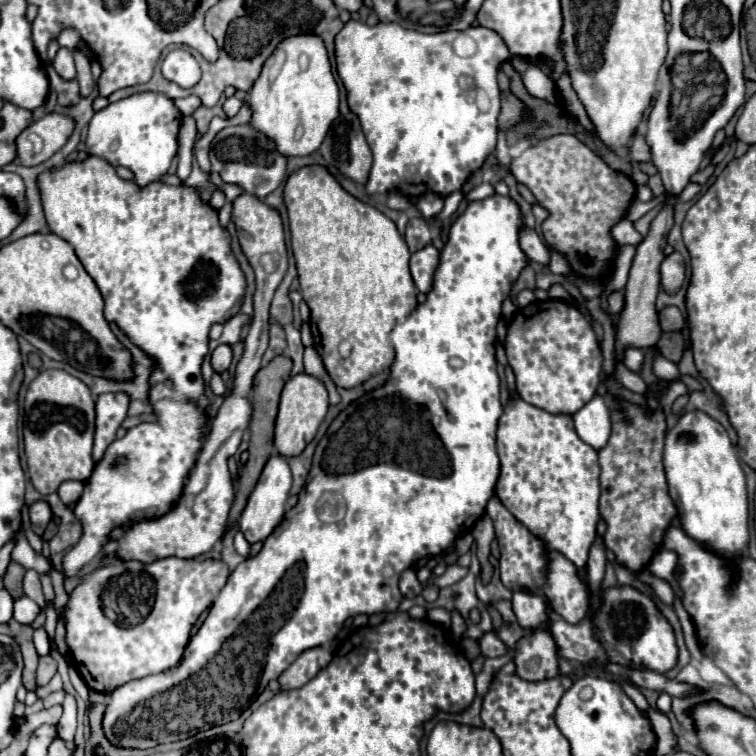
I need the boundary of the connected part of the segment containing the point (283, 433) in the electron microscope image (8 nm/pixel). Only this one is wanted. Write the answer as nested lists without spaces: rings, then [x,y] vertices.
[[[308,374],[292,376],[282,390],[280,412],[278,412],[278,420],[276,420],[274,446],[276,446],[278,454],[284,458],[292,458],[292,456],[302,454],[306,444],[314,438],[320,422],[324,420],[326,410],[328,410],[328,392],[326,392],[324,384]]]

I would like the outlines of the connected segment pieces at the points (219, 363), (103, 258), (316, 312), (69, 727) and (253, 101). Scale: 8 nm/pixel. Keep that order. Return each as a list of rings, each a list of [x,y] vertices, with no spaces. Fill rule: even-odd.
[[[220,344],[216,348],[216,356],[212,356],[212,368],[216,372],[224,372],[232,362],[232,348],[228,344]]]
[[[88,156],[84,162],[66,162],[64,166],[60,168],[54,168],[54,170],[48,170],[48,172],[42,172],[38,176],[38,190],[40,190],[40,196],[42,196],[42,206],[44,206],[44,216],[46,216],[46,222],[48,222],[48,228],[52,234],[64,238],[66,242],[70,242],[76,250],[76,256],[80,258],[80,262],[84,264],[86,272],[92,276],[92,280],[96,282],[96,286],[100,288],[102,292],[102,298],[106,302],[106,308],[104,308],[104,316],[108,322],[116,322],[116,326],[128,336],[128,340],[132,344],[136,344],[142,352],[146,352],[154,362],[156,366],[152,366],[152,372],[150,372],[150,390],[148,390],[148,402],[150,406],[154,408],[154,414],[156,414],[156,422],[144,422],[144,424],[138,424],[134,428],[128,429],[126,436],[120,438],[120,440],[114,440],[104,458],[96,464],[92,476],[84,482],[84,494],[80,496],[80,500],[76,502],[76,508],[74,508],[74,514],[76,518],[80,520],[80,526],[82,526],[82,536],[80,540],[76,542],[76,546],[64,556],[64,574],[66,576],[76,576],[78,570],[88,564],[94,556],[98,556],[100,552],[104,552],[106,544],[110,544],[110,536],[114,532],[114,528],[126,528],[126,526],[132,526],[136,522],[142,522],[142,520],[154,520],[154,518],[162,518],[164,514],[168,514],[172,510],[172,506],[178,502],[182,490],[184,490],[184,484],[188,480],[188,472],[194,468],[198,456],[200,456],[200,450],[204,446],[204,440],[208,438],[208,432],[210,432],[210,418],[208,418],[208,406],[210,406],[210,400],[206,396],[206,386],[202,384],[202,360],[208,353],[208,339],[210,326],[214,322],[226,322],[228,318],[232,318],[234,314],[238,314],[240,306],[242,306],[242,298],[244,298],[244,290],[246,290],[246,282],[244,282],[244,274],[238,266],[238,262],[234,260],[232,256],[232,250],[230,250],[230,234],[220,228],[218,224],[218,212],[210,208],[210,204],[202,202],[196,194],[194,188],[188,188],[188,186],[168,186],[164,182],[152,182],[144,188],[138,188],[134,182],[130,180],[122,180],[114,166],[108,164],[108,160],[100,158],[100,156]]]
[[[322,164],[304,166],[288,176],[284,184],[284,204],[288,210],[290,242],[302,296],[310,308],[314,348],[322,356],[334,384],[354,388],[392,364],[394,348],[390,342],[390,332],[400,316],[406,316],[416,308],[416,288],[408,270],[408,246],[390,218],[348,194]],[[342,342],[350,342],[348,356],[340,352]]]
[[[66,694],[64,702],[62,702],[62,708],[64,708],[64,714],[58,722],[58,736],[66,742],[72,742],[74,740],[74,734],[76,734],[76,698],[72,694]]]
[[[312,34],[288,36],[288,40],[282,40],[276,52],[264,62],[244,102],[252,112],[250,126],[268,136],[282,156],[314,154],[324,142],[330,124],[340,114],[340,90],[332,74],[324,40]]]

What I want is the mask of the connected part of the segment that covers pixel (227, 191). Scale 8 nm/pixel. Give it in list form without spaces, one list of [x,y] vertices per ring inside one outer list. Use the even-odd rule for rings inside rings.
[[[212,174],[212,184],[216,184],[216,188],[218,188],[220,192],[224,192],[224,196],[226,196],[226,200],[228,200],[228,202],[230,202],[230,200],[234,200],[236,196],[240,196],[240,194],[244,192],[240,186],[226,184],[226,182],[222,182],[222,180],[220,180],[220,176],[214,176],[214,174]]]

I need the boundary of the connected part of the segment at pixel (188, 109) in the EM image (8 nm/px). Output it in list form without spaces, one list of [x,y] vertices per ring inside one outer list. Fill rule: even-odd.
[[[188,96],[188,98],[182,98],[182,100],[174,100],[174,104],[182,112],[182,116],[190,116],[200,106],[200,100],[196,96]]]

